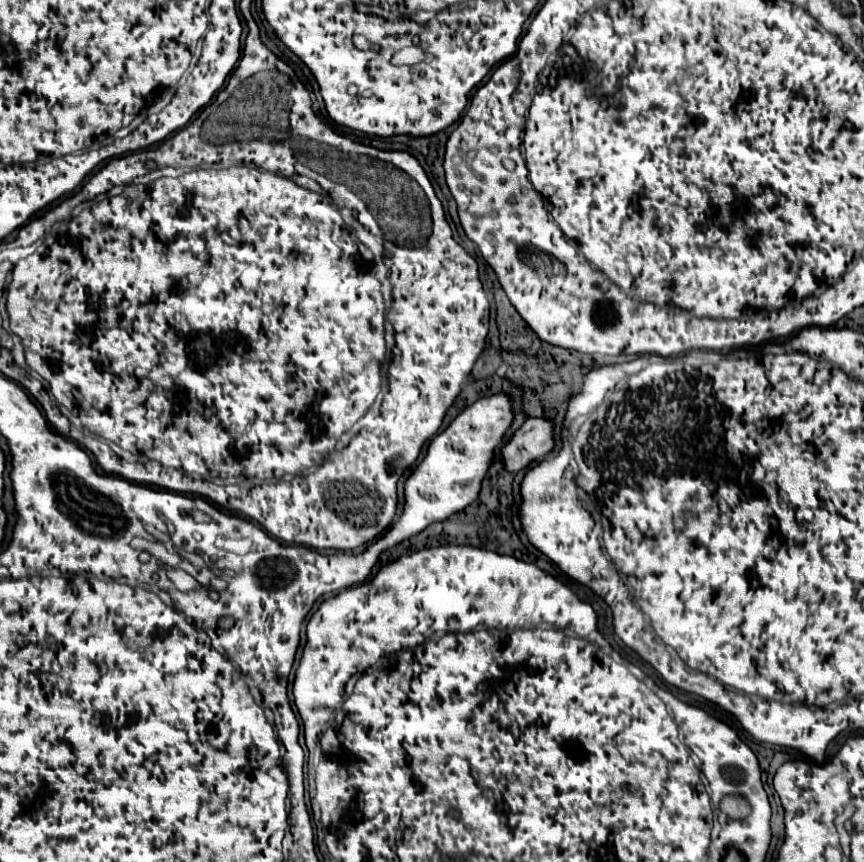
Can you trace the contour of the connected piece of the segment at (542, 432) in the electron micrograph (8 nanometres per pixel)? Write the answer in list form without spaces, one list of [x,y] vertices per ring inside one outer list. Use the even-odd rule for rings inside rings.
[[[528,418],[512,434],[508,444],[500,450],[502,464],[508,472],[528,468],[534,460],[542,458],[554,448],[554,426],[544,418]]]

